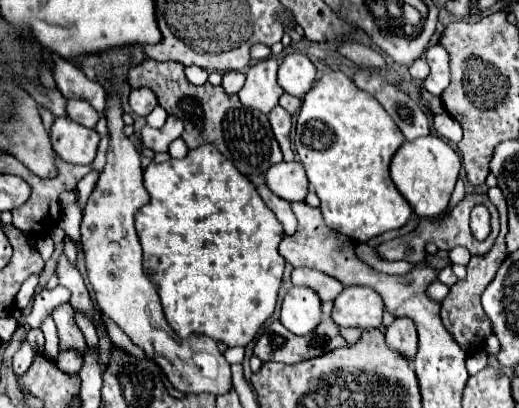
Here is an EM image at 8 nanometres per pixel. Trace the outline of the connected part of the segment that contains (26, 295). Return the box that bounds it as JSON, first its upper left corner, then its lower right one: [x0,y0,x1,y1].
[16,274,39,310]

